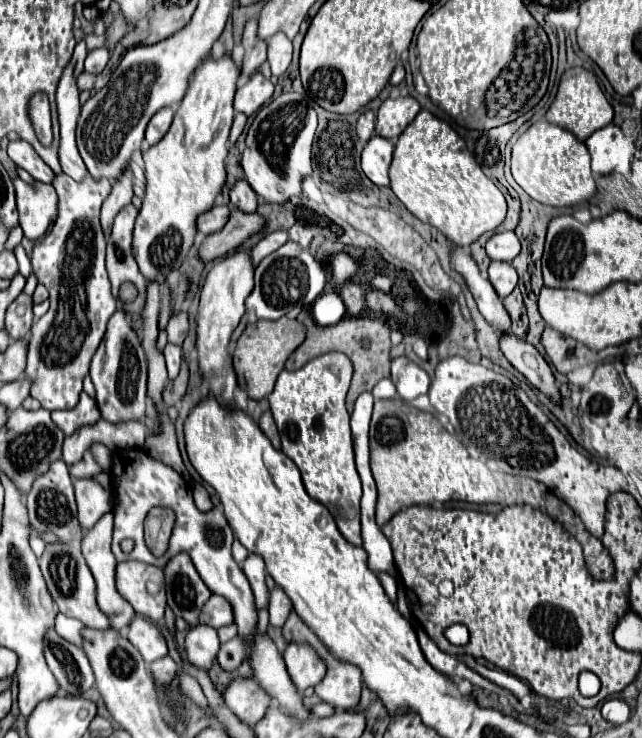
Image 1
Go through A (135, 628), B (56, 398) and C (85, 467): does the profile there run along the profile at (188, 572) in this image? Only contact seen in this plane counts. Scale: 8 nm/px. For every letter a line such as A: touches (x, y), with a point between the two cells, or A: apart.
A: apart
B: apart
C: apart

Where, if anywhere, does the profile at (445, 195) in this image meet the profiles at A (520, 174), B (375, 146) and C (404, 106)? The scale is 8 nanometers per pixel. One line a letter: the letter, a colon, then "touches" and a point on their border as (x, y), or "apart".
A: apart
B: touches (390, 163)
C: touches (409, 123)

